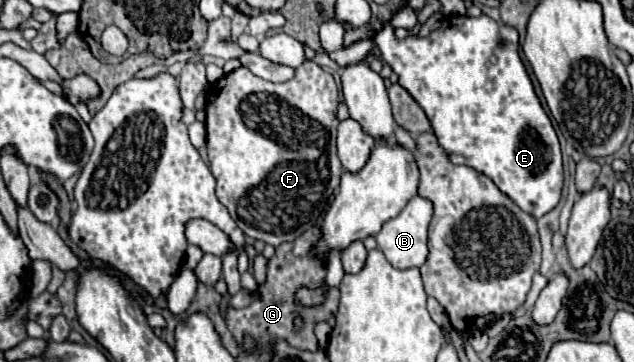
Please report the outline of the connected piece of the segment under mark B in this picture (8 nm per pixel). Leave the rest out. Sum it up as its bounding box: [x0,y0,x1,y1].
[376,197,432,269]

